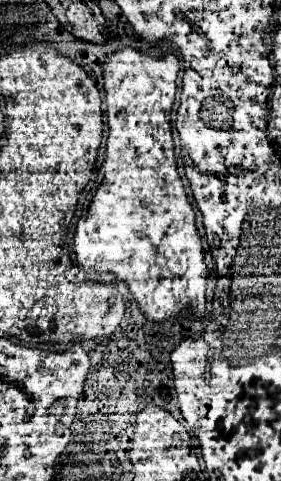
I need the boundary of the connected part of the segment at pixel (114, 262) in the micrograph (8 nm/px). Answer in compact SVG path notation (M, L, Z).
M125 47L109 55L103 65L103 81L107 93L107 155L101 167L103 183L99 185L89 213L77 221L73 251L79 267L85 271L113 273L117 281L131 287L141 313L149 321L169 321L191 305L189 315L203 319L205 313L205 283L207 267L203 261L201 237L195 227L195 213L187 199L185 187L177 173L173 139L171 139L171 107L177 91L179 59L169 53L163 59L153 59L141 51Z

